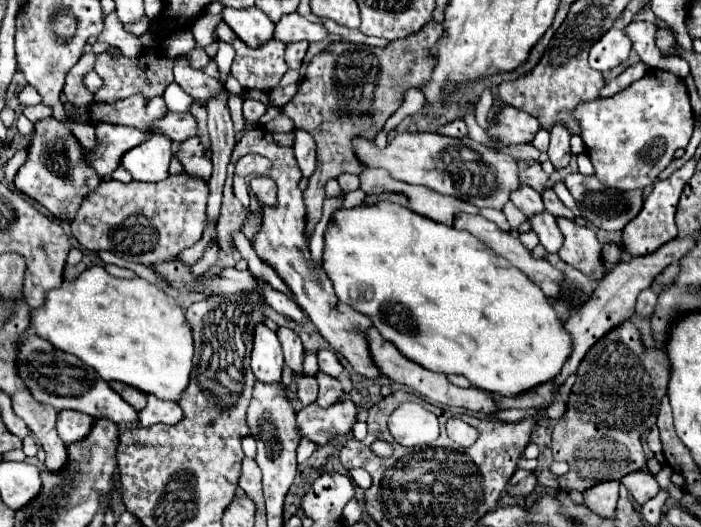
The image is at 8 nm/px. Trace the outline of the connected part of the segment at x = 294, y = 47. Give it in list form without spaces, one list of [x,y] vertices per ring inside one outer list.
[[[304,42],[288,44],[286,46],[286,64],[288,64],[288,68],[298,70],[300,64],[302,64],[302,58],[306,54],[306,50],[308,50],[308,44],[304,44]]]

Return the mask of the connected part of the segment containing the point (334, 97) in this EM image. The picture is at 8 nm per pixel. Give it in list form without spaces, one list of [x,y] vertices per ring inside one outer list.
[[[430,20],[420,32],[408,36],[408,38],[400,38],[390,42],[390,46],[386,48],[374,48],[374,46],[366,46],[366,44],[350,44],[350,42],[332,42],[330,46],[326,46],[326,50],[322,50],[320,54],[316,54],[312,58],[312,62],[308,64],[306,76],[296,92],[296,96],[284,104],[284,108],[280,106],[270,106],[265,114],[256,124],[250,124],[243,116],[242,103],[240,96],[230,95],[228,98],[228,107],[234,124],[235,132],[246,131],[255,128],[255,125],[263,126],[266,123],[278,118],[280,114],[286,114],[296,128],[306,130],[314,136],[316,146],[318,146],[318,162],[316,162],[316,170],[314,174],[308,178],[308,188],[304,190],[304,204],[306,204],[306,238],[310,240],[316,224],[320,222],[322,216],[322,202],[326,198],[326,182],[330,178],[338,178],[342,172],[356,172],[360,174],[362,164],[358,162],[358,158],[354,156],[352,150],[352,138],[354,136],[368,136],[368,138],[376,138],[376,132],[386,124],[386,120],[400,108],[402,104],[402,92],[412,88],[412,86],[420,86],[426,84],[432,78],[432,72],[436,68],[436,56],[432,54],[436,42],[442,36],[442,24]]]

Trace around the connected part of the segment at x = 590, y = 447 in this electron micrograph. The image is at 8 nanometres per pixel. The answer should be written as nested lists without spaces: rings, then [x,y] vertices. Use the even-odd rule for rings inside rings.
[[[630,320],[620,324],[620,328],[614,328],[612,332],[608,332],[608,336],[602,336],[588,350],[588,354],[578,366],[576,382],[568,398],[568,408],[552,432],[554,460],[566,460],[572,470],[568,472],[568,476],[558,478],[558,484],[562,490],[576,488],[584,492],[586,488],[598,482],[620,480],[622,476],[634,470],[646,468],[646,458],[642,450],[642,434],[656,424],[660,400],[666,394],[666,386],[668,386],[668,376],[670,376],[668,366],[670,362],[660,350],[646,350],[642,346],[640,334]]]

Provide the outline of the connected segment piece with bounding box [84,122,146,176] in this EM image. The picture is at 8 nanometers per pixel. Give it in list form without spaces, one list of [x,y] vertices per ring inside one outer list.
[[[92,124],[96,130],[96,146],[94,150],[84,152],[84,160],[88,166],[96,170],[98,176],[112,174],[124,152],[142,144],[146,136],[130,126],[114,126],[114,124]]]

